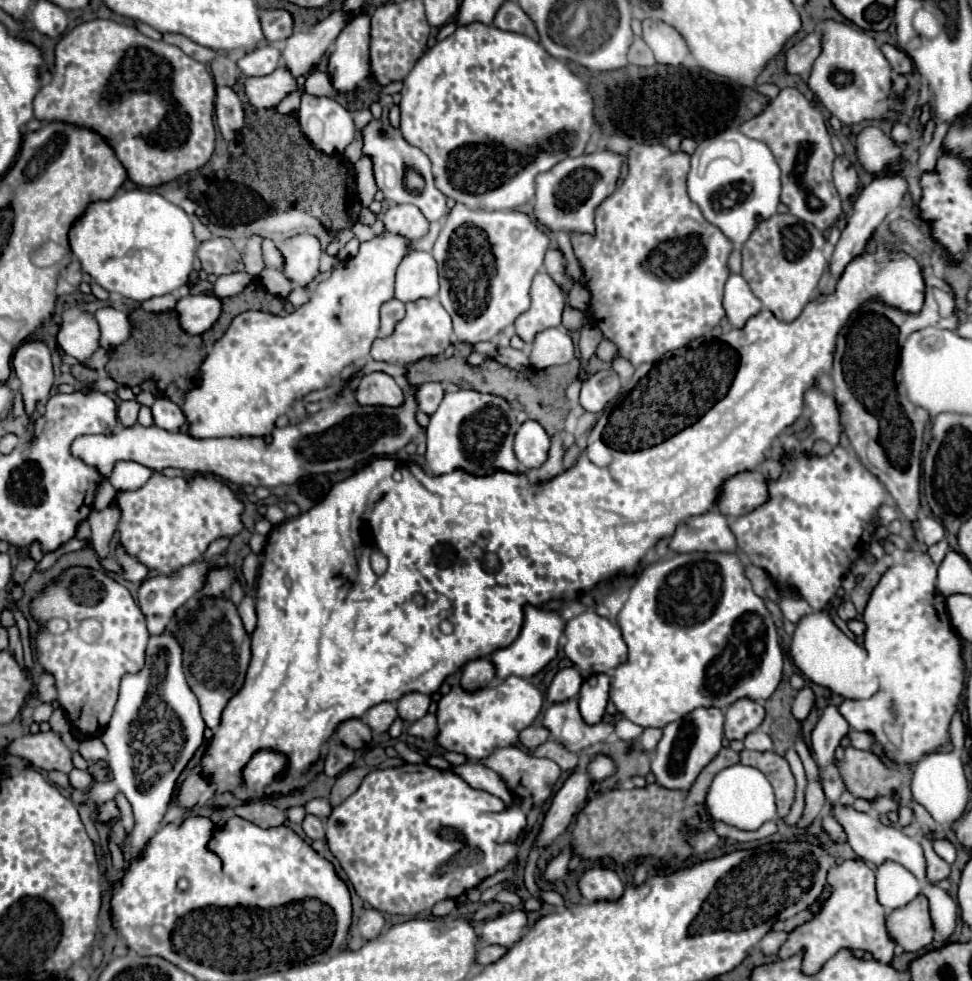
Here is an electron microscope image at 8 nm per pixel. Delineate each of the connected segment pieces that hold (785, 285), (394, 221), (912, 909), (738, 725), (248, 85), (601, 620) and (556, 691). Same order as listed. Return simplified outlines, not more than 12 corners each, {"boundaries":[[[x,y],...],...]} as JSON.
{"boundaries":[[[794,215],[762,221],[742,277],[794,321],[826,267],[822,233]],[[392,205],[384,213],[390,233],[416,241],[428,221],[414,205]],[[918,895],[886,917],[886,931],[904,951],[934,939],[928,899]],[[736,701],[726,711],[724,735],[744,739],[764,721],[756,701]],[[286,67],[248,77],[244,93],[256,109],[276,107],[296,85]],[[594,611],[564,629],[568,659],[608,673],[628,657],[620,629]],[[562,669],[548,687],[548,703],[578,699],[582,675]]]}

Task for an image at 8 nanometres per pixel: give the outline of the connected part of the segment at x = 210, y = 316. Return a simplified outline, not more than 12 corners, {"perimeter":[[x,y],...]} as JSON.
{"perimeter":[[188,295],[176,305],[180,325],[202,335],[220,317],[222,301]]}

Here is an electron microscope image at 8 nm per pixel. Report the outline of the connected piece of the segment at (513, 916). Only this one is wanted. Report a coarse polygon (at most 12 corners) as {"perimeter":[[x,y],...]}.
{"perimeter":[[522,909],[484,921],[478,935],[486,943],[512,947],[526,931]]}

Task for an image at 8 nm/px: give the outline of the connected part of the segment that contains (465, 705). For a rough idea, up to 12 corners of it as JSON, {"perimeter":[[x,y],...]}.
{"perimeter":[[510,675],[454,687],[438,703],[438,745],[478,761],[514,745],[540,691]]}

